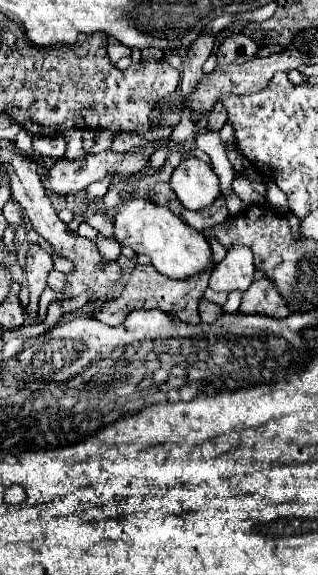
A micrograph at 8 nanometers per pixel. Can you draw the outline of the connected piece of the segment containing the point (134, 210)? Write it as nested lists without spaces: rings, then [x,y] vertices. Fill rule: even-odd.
[[[131,199],[115,213],[115,239],[121,245],[129,245],[137,253],[149,255],[155,269],[175,281],[191,279],[205,269],[211,271],[215,267],[211,247],[203,233],[183,223],[177,215],[169,211],[169,207],[161,207],[145,199]]]

